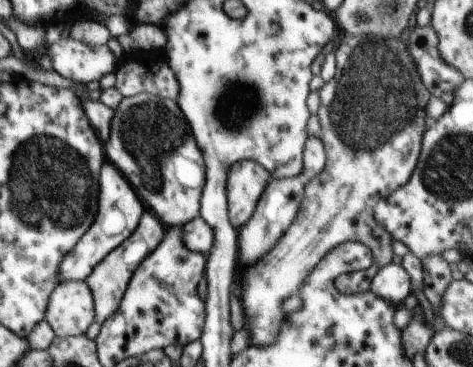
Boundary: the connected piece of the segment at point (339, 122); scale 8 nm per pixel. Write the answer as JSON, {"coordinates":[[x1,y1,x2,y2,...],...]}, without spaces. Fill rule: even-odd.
{"coordinates":[[346,35,334,52,336,73,317,91,321,99,317,113,321,125,320,138,326,149,324,171,305,185,300,211,278,241,278,245,272,247,272,251,256,265,246,267,244,271,240,268,238,270,237,282,242,287,240,299,244,309,244,326,250,329,251,345,256,347,266,347,276,341,286,318,286,313,282,311,284,300,298,294,310,271,336,245,346,241,358,241,369,247,374,255,366,269,351,270,336,277,334,286,345,295,370,292,371,281,376,277,376,273,392,263,394,239,376,223,374,209,378,201,410,181,410,175,414,173,420,157,423,135,427,130,426,105,431,95,424,87,420,75,416,73,416,65,408,53,406,43,400,39]]}

